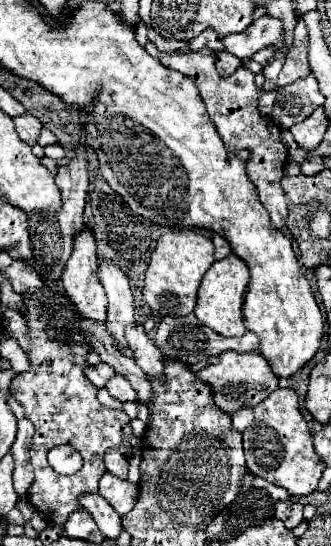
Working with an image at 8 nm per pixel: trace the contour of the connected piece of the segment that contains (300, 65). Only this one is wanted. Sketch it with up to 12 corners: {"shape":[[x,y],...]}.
{"shape":[[303,20],[293,32],[277,88],[311,72],[307,64],[307,28]]}

